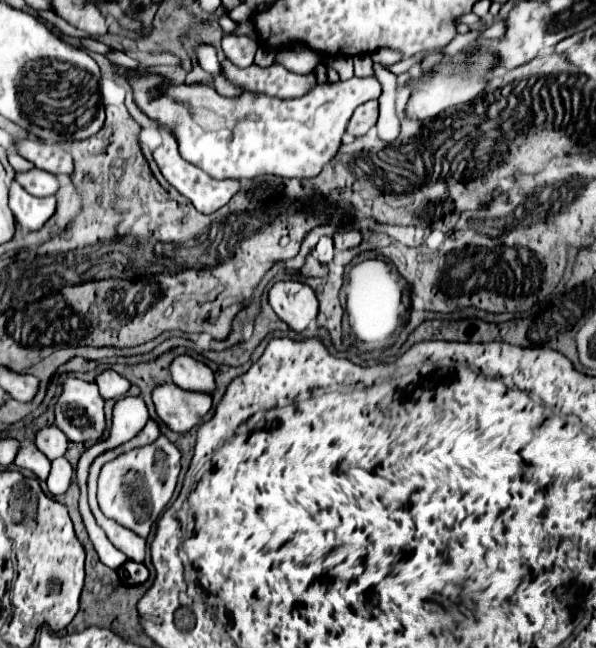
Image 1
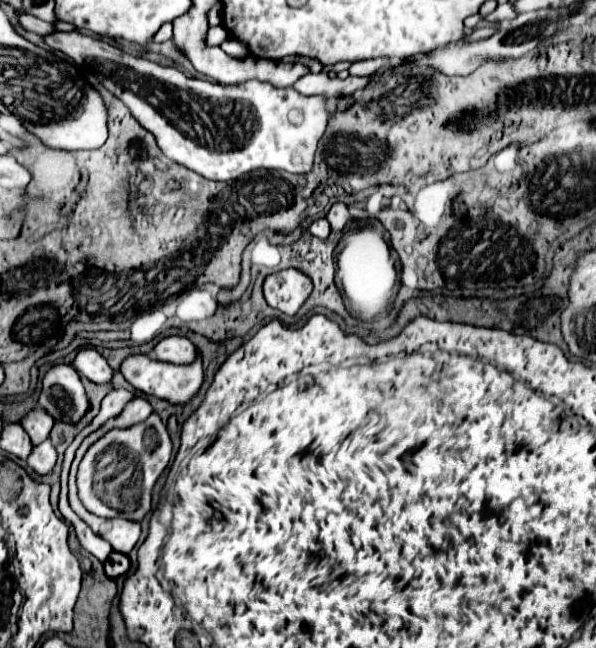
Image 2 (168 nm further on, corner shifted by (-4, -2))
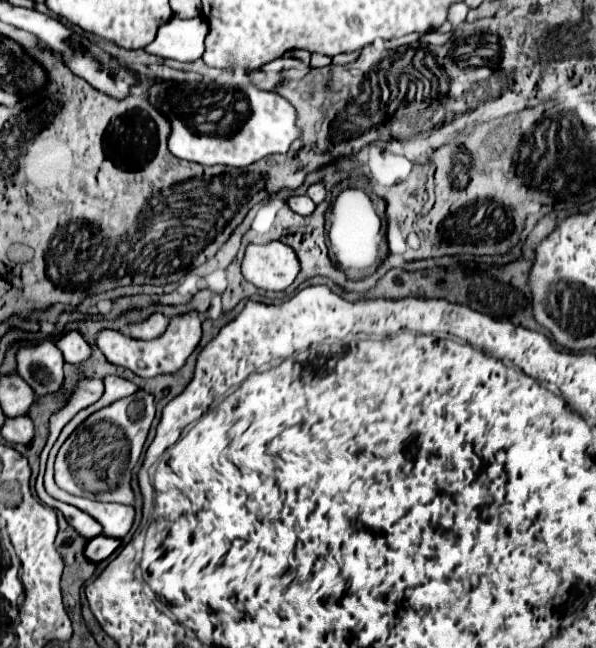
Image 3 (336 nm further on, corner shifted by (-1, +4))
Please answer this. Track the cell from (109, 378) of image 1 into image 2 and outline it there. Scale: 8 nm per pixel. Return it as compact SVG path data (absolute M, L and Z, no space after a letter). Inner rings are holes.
M88 348L88 350L80 350L74 366L80 374L84 374L88 380L96 382L96 384L110 384L114 370L108 366L108 362L98 354L98 350Z

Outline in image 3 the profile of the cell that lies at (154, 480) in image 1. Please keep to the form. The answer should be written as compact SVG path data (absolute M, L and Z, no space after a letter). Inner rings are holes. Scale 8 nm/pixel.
M137 390L135 394L115 400L113 404L93 412L59 448L55 456L55 484L75 496L133 504L133 490L129 480L143 452L153 418L155 400L153 394L145 390Z

